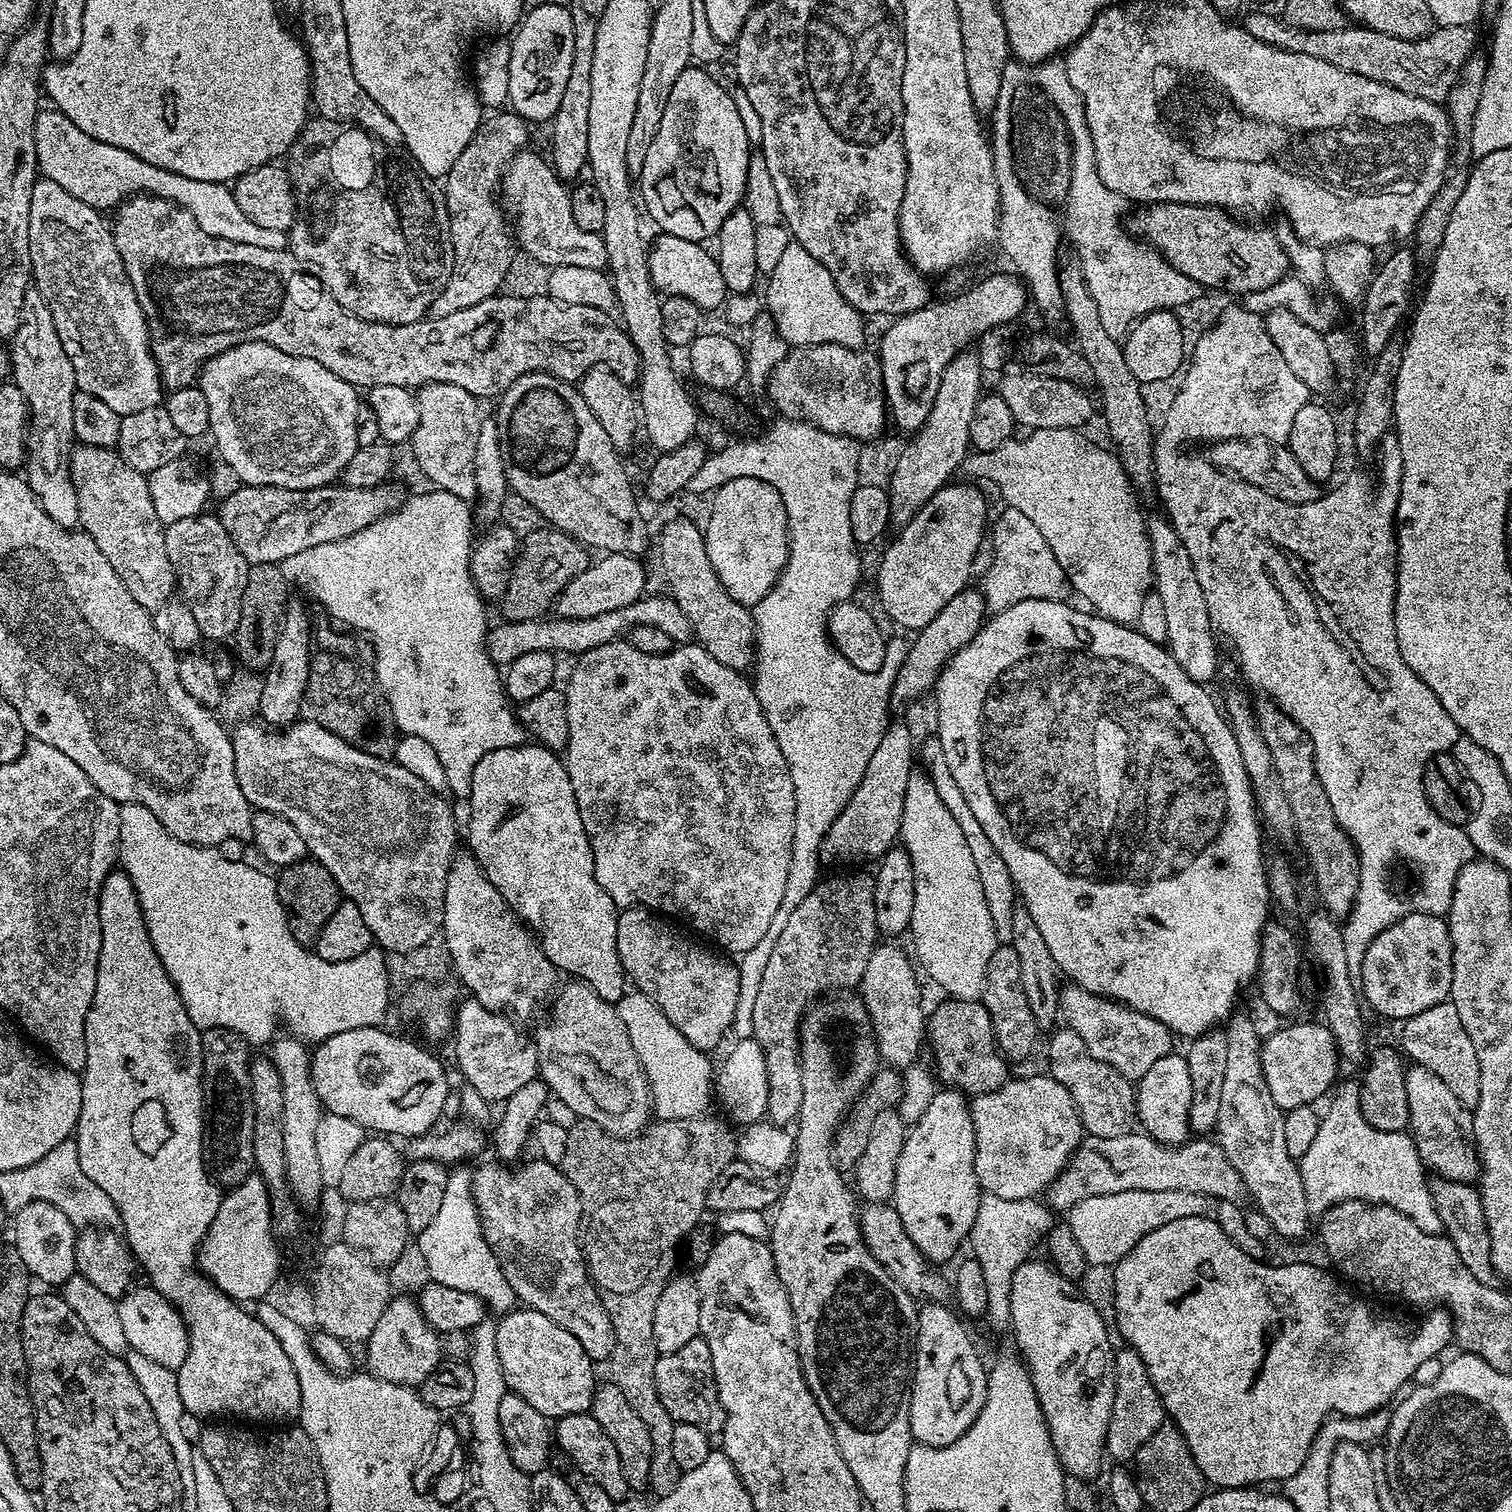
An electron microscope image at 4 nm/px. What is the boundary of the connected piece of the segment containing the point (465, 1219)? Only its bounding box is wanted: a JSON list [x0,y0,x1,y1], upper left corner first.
[418,1166,517,1314]

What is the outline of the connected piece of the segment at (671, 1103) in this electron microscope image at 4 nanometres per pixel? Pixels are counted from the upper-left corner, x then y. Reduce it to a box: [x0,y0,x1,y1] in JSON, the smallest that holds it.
[615,990,714,1120]

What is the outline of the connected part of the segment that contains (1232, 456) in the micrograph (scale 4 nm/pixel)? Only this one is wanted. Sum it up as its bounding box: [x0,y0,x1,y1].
[1206,438,1322,504]

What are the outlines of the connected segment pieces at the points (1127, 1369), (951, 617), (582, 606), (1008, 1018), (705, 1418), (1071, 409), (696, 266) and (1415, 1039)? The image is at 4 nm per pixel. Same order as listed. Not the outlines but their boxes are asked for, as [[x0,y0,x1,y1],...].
[[1104,1346,1166,1462],[892,586,989,705],[554,552,645,620],[982,943,1038,1062],[654,1336,726,1434],[998,370,1094,429],[647,234,729,310],[1399,1002,1482,1110]]

